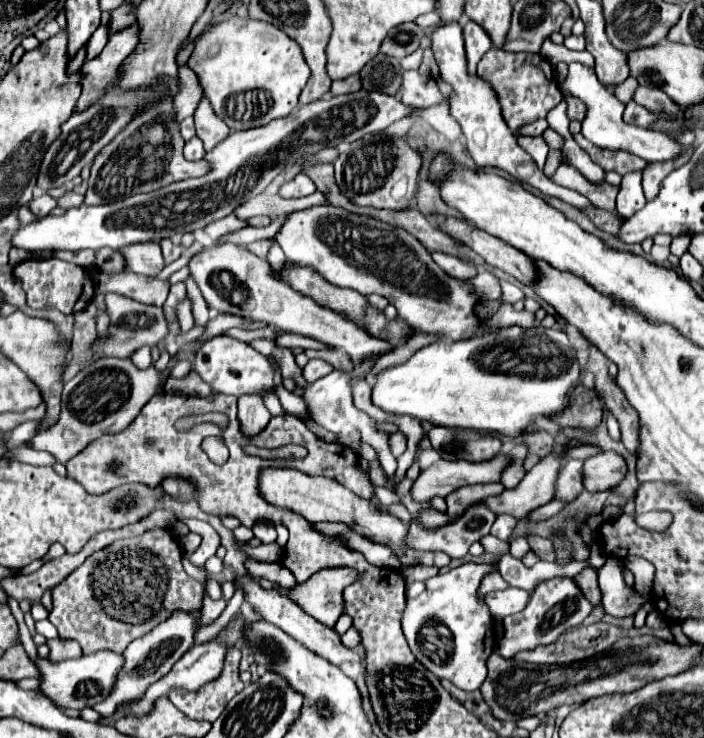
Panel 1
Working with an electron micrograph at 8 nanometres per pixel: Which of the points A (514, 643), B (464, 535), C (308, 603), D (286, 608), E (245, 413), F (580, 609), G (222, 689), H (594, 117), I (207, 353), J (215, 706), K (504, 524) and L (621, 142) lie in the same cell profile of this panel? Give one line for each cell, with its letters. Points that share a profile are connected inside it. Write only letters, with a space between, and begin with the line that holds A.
A F
B
C
D
E
G J
H L
I
K

